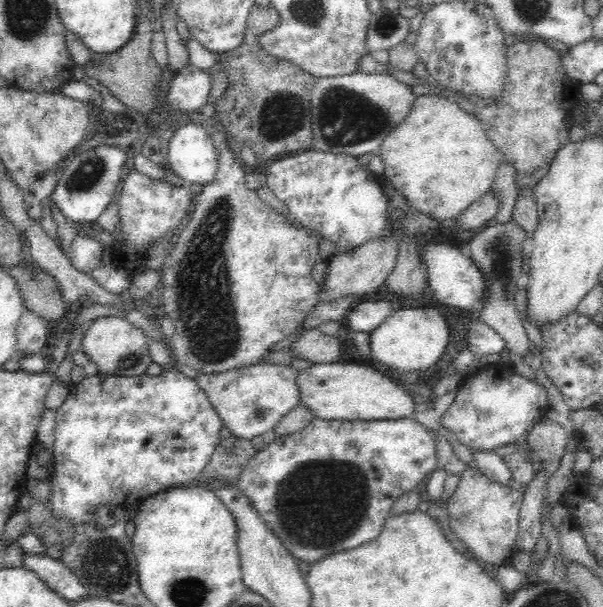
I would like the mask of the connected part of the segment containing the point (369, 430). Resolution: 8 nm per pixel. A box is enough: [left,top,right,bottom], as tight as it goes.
[236,417,437,567]

